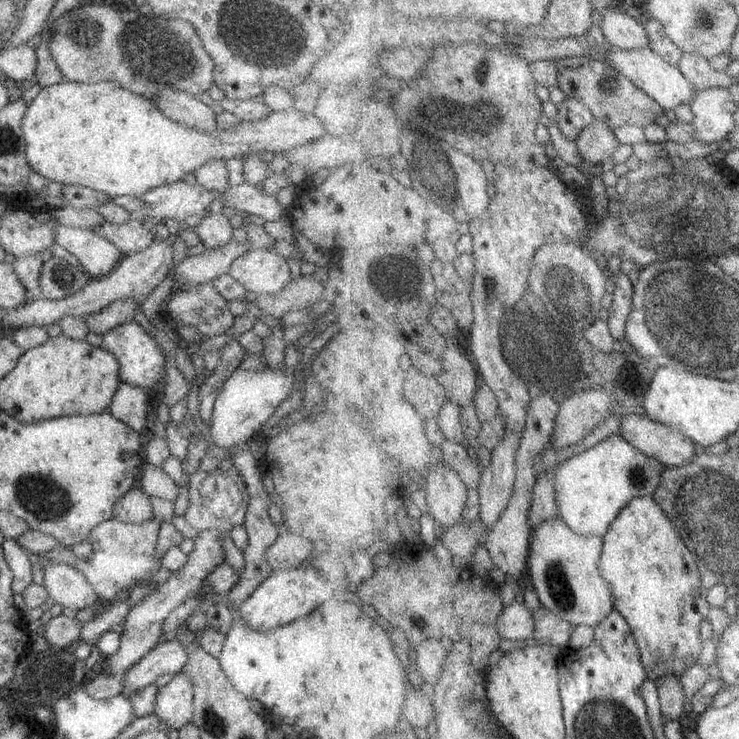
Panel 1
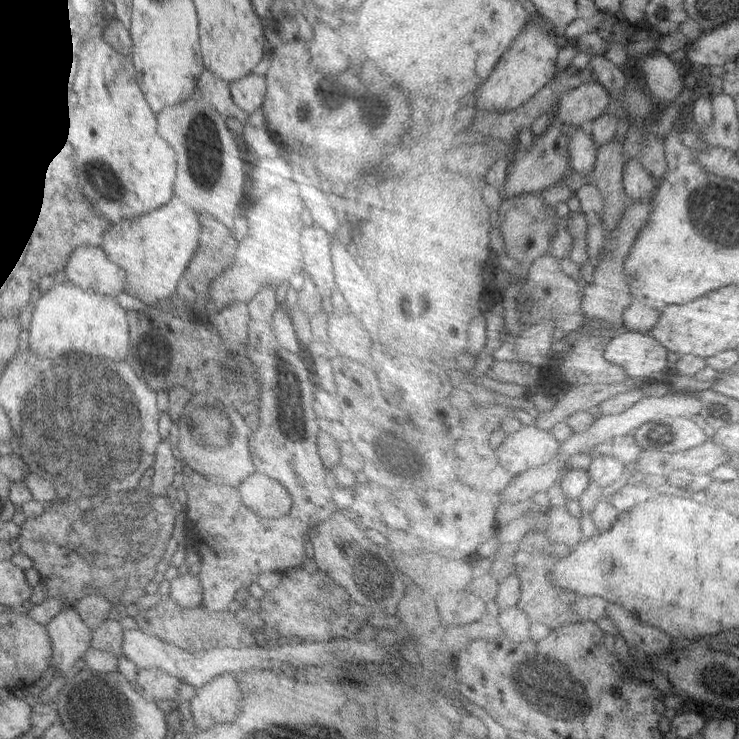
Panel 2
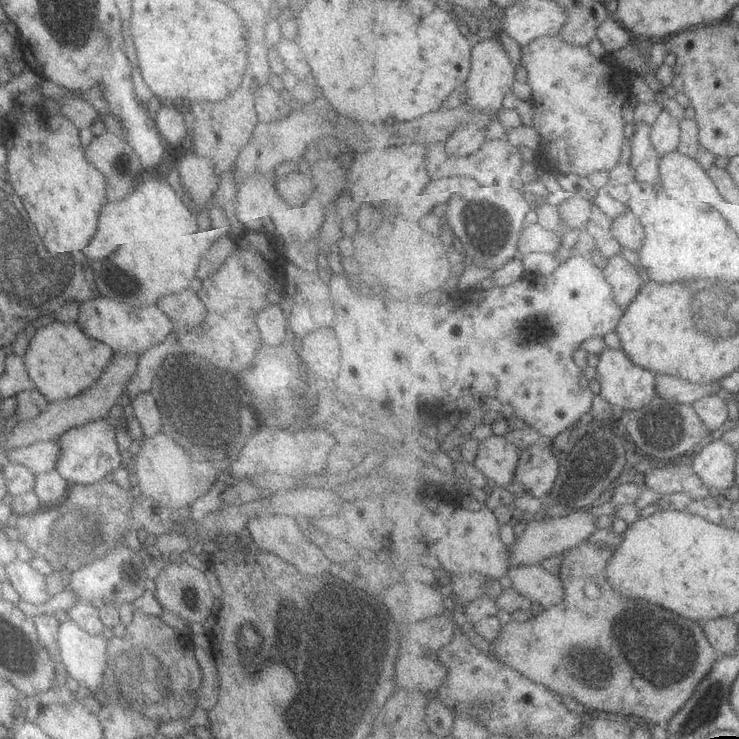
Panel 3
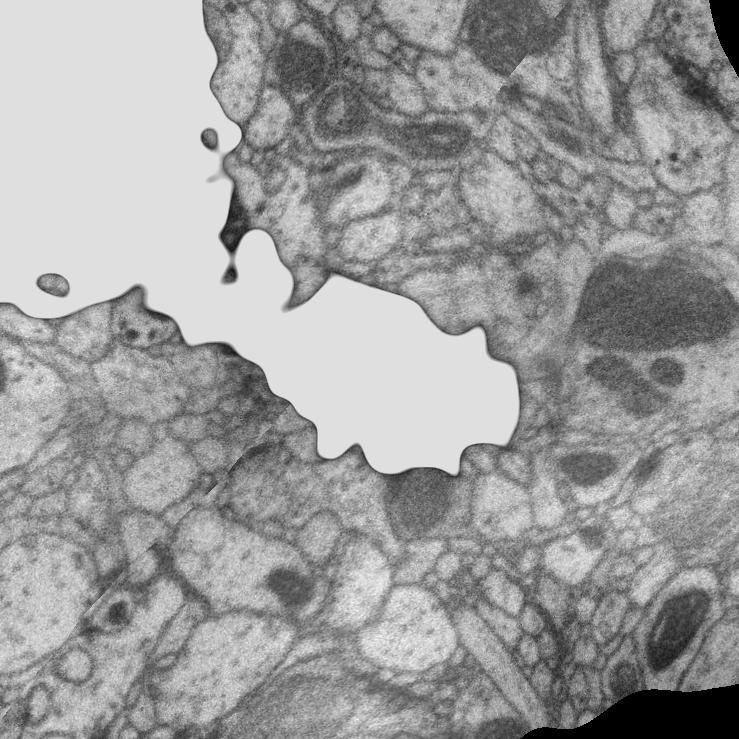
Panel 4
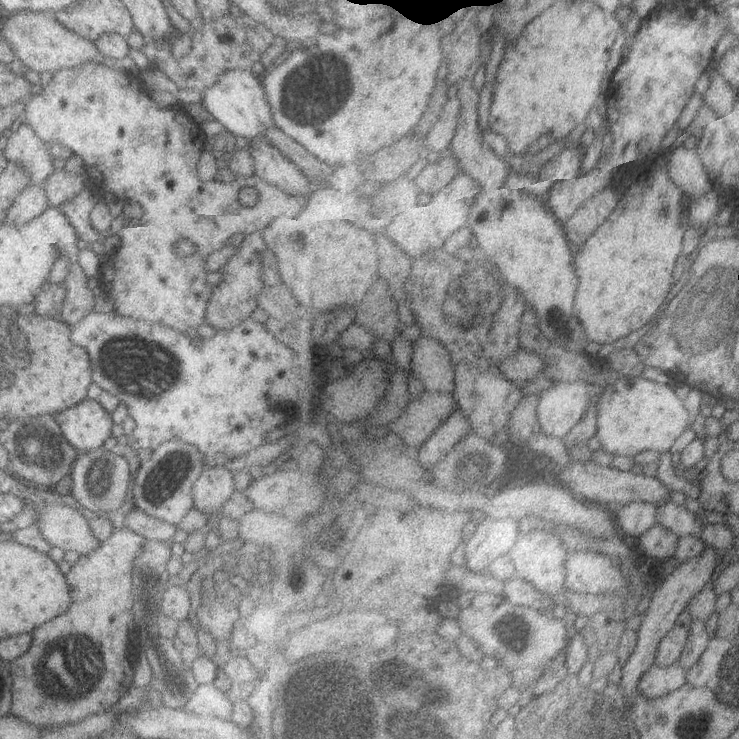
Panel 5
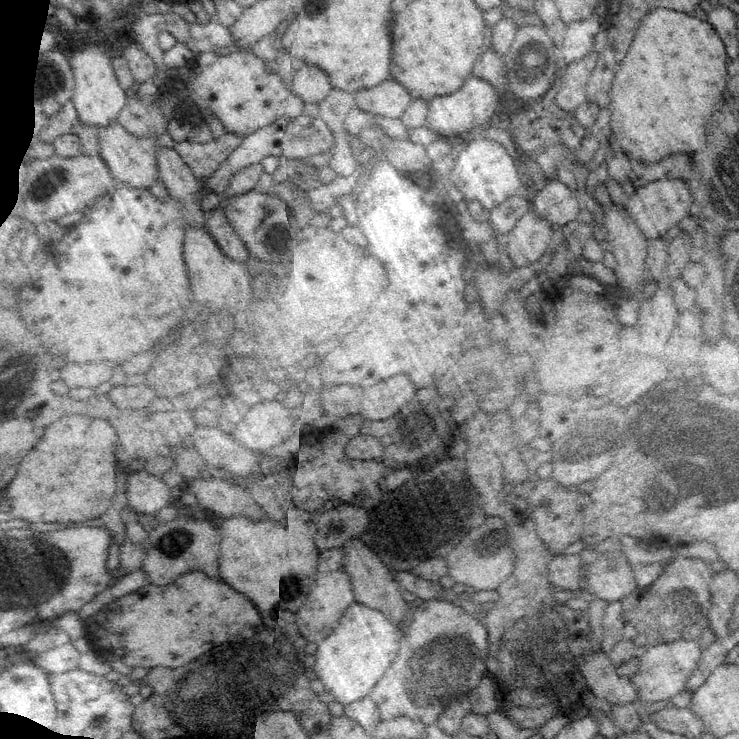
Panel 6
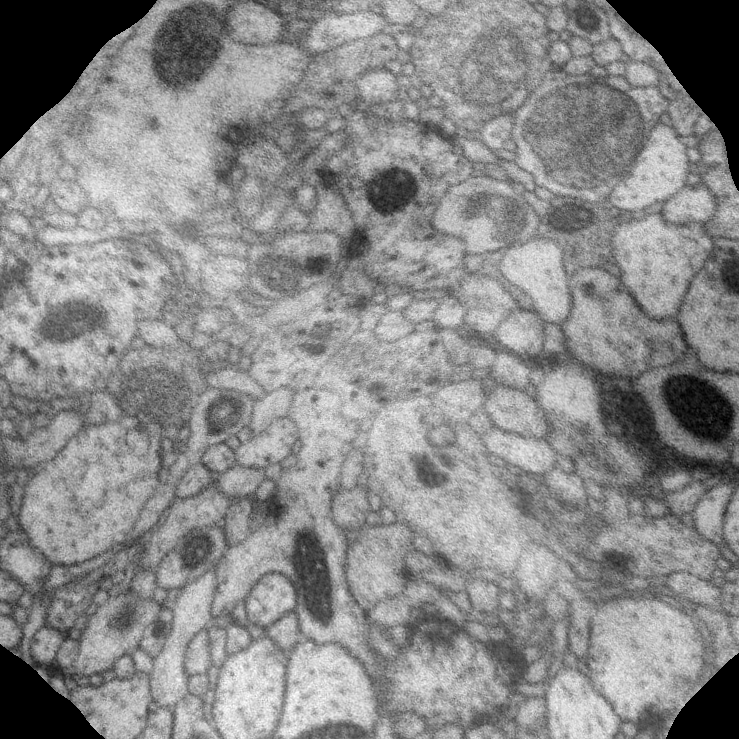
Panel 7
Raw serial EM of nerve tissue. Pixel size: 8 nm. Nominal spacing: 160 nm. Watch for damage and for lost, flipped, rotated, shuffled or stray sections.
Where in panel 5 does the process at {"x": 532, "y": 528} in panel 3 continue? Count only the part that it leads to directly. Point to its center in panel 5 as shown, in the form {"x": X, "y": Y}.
{"x": 65, "y": 529}

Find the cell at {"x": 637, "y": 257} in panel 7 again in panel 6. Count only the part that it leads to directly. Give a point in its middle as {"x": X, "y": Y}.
{"x": 273, "y": 566}

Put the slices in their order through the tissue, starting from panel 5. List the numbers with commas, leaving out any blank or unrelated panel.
5, 4, 3, 6, 1, 2, 7

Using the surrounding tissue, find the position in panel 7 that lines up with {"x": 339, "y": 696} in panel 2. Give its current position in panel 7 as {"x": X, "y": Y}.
{"x": 200, "y": 145}

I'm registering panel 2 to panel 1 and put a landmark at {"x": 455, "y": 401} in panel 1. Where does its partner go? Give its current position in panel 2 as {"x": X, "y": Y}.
{"x": 308, "y": 329}

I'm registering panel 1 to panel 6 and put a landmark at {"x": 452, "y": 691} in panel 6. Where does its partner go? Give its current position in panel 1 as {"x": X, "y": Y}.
{"x": 719, "y": 302}

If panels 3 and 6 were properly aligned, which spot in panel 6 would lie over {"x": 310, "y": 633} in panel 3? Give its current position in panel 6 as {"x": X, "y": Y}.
{"x": 667, "y": 455}

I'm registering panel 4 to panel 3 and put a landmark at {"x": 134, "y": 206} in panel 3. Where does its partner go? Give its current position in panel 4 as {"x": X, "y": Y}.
{"x": 221, "y": 588}

